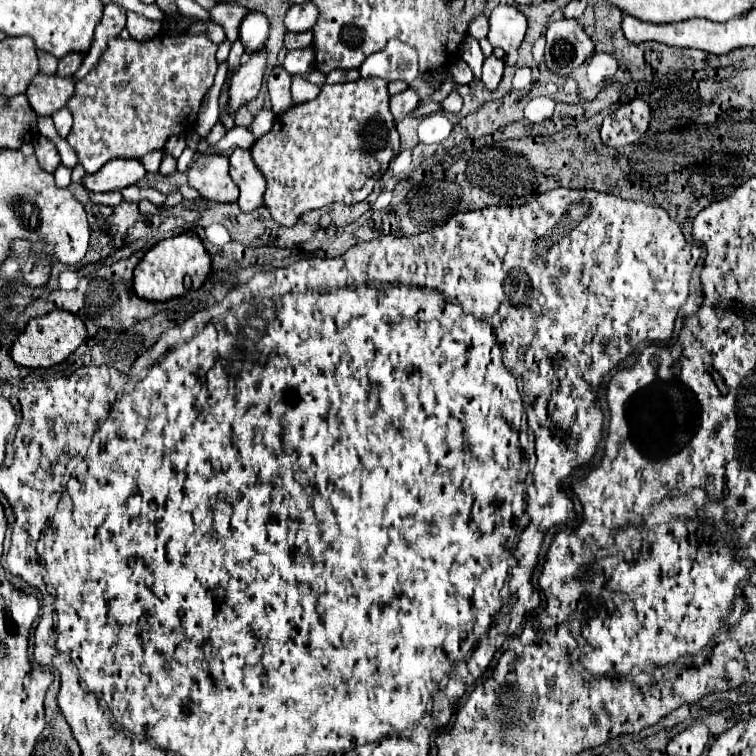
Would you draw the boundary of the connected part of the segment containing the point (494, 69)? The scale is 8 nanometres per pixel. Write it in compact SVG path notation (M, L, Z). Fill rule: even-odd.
M489 56L485 58L483 62L483 84L489 88L489 90L495 90L503 78L503 68L505 68L505 62L495 58L495 56Z

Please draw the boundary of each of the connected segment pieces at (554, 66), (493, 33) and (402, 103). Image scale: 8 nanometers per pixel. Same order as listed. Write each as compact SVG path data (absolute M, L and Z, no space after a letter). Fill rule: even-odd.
M563 18L553 22L547 28L545 38L545 64L553 74L559 76L569 76L595 52L591 38L577 20Z
M499 4L489 18L489 42L493 46L509 50L519 50L525 34L527 34L527 18L519 12L517 6Z
M407 88L405 92L395 94L395 96L391 98L391 102L389 102L389 110L391 110L393 118L395 118L395 120L399 120L399 118L407 116L409 112L413 112L413 110L417 108L417 104L419 104L419 98L417 98L415 90Z

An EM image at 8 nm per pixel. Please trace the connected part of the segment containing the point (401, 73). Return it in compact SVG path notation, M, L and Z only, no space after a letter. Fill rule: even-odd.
M391 40L383 52L375 52L375 56L369 56L361 64L359 74L361 78L383 78L385 82L403 80L411 84L417 78L417 70L419 64L415 48L399 40Z

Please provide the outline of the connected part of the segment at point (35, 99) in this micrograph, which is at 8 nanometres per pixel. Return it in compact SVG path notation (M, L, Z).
M35 76L31 88L27 90L27 98L31 108L39 116L51 116L53 112L67 106L69 98L75 94L77 80L61 78L61 76Z

